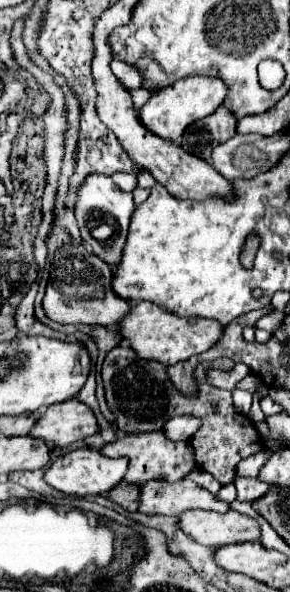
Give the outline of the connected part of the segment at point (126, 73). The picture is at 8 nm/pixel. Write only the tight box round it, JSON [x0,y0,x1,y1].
[111,59,142,90]

